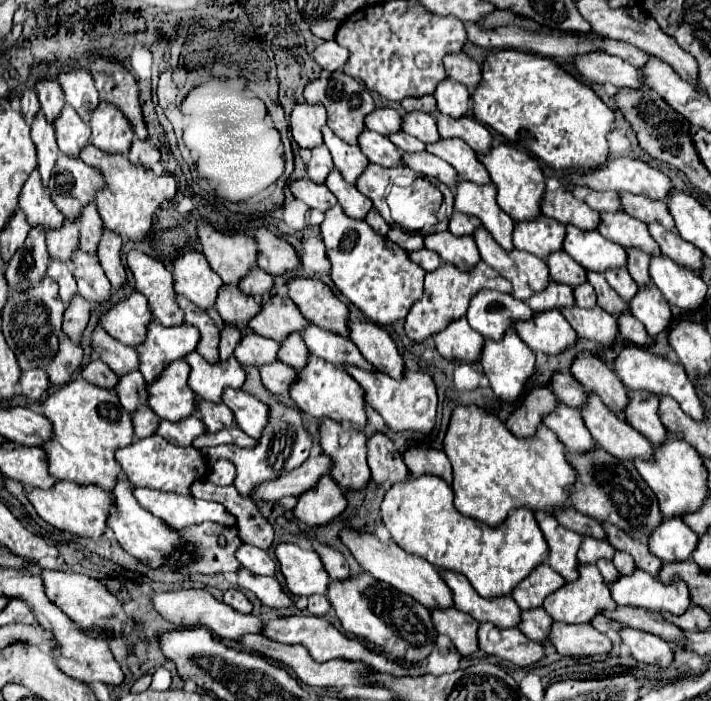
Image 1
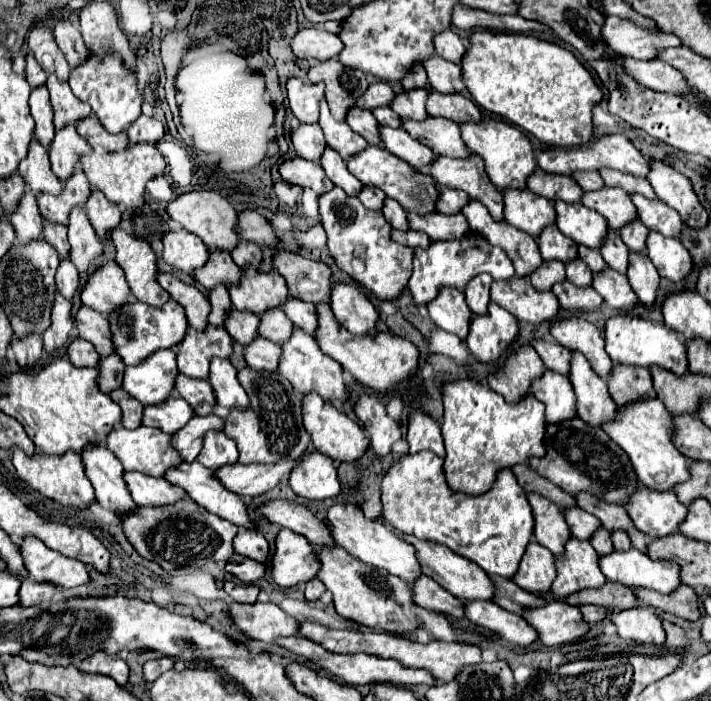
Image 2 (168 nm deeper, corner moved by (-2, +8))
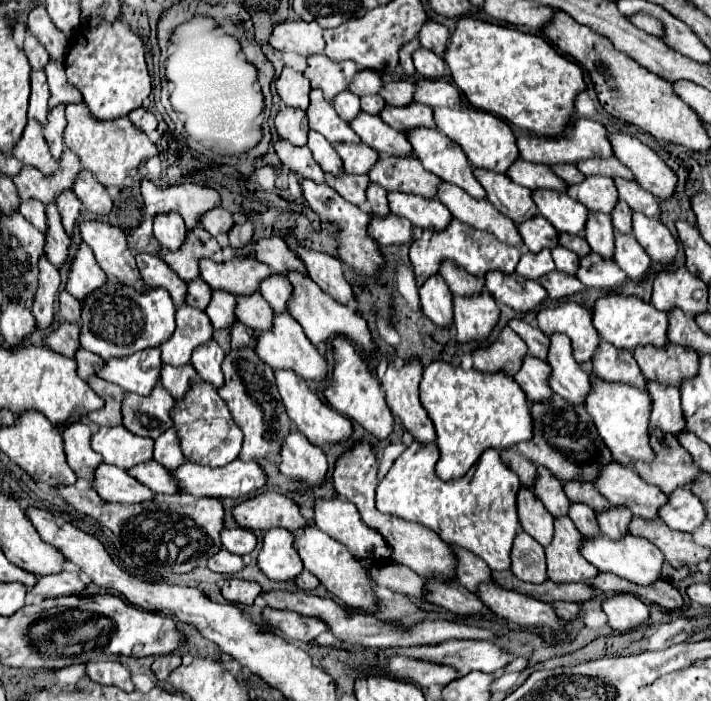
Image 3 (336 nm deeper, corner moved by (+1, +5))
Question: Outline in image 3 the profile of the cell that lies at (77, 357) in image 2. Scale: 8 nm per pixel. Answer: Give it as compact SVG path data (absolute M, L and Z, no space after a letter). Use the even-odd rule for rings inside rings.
M70 322L58 326L46 338L46 346L52 348L54 352L66 356L66 358L74 358L78 348L80 348L80 326L78 324L70 324Z

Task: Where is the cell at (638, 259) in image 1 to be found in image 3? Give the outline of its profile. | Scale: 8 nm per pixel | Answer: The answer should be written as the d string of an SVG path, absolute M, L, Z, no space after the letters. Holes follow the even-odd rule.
M618 202L612 214L612 224L618 234L632 234L632 210L626 202Z

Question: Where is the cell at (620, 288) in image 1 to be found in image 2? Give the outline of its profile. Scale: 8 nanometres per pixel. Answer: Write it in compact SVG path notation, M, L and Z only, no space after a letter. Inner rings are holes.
M609 229L609 237L605 237L605 243L599 247L605 263L615 269L615 271L621 271L625 273L627 271L627 265L629 265L629 249L625 247L625 243L621 241L619 233Z

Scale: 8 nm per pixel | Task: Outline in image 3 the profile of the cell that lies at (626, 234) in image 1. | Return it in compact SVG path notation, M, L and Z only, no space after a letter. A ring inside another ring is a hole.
M588 176L586 182L568 186L566 192L568 196L582 202L588 210L594 210L594 212L612 214L614 206L618 204L618 190L612 178L602 178L602 176L590 178Z

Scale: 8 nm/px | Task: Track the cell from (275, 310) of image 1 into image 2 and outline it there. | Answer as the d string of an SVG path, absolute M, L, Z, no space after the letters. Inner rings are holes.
M257 271L253 275L243 273L237 285L227 285L227 291L235 309L251 311L255 315L263 315L267 309L281 307L289 295L285 279L277 271Z

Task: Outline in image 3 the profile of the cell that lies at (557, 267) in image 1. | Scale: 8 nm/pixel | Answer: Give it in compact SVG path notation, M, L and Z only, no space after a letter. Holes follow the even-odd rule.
M540 214L534 216L534 220L518 226L518 232L530 252L540 252L544 248L554 250L556 246L560 246L556 228L550 222L546 222Z

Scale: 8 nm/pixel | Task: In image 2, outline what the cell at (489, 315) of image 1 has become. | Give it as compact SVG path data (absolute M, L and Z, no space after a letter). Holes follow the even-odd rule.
M481 273L481 275L473 277L473 279L467 283L465 291L463 291L469 309L471 309L473 313L477 313L477 315L483 315L483 313L487 311L487 305L489 305L489 301L491 301L491 297L489 297L489 285L491 285L491 281L493 281L491 275Z

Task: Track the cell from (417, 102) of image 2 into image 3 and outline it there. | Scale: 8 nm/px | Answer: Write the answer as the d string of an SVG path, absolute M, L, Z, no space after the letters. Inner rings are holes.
M398 80L398 82L384 82L380 96L384 98L386 104L390 106L410 106L410 102L414 102L414 84L408 80Z

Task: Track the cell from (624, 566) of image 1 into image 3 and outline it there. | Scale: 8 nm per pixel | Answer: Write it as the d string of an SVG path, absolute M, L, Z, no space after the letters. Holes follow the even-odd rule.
M610 508L608 512L596 514L598 516L598 524L602 534L606 534L612 540L620 540L624 534L628 534L628 524L632 520L632 514L628 510L622 508Z

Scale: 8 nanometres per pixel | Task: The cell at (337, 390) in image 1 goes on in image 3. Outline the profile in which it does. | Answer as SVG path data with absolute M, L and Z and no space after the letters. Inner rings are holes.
M278 314L274 318L274 326L270 332L256 332L256 334L258 334L256 354L272 370L292 370L296 376L312 382L324 382L328 378L328 362L320 356L316 346L306 338L302 326L290 314Z

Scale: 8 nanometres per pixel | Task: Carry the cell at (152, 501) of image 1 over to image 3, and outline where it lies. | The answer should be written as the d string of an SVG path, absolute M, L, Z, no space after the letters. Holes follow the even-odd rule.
M104 464L98 466L98 474L92 486L106 502L124 502L124 504L138 504L154 498L154 492L144 486L142 482L134 480L126 470Z

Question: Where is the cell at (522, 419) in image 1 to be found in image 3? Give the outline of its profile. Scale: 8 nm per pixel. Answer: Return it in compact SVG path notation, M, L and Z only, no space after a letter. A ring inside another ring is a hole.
M506 326L494 344L482 346L472 354L474 370L488 374L504 372L506 376L514 376L520 370L526 354L528 346L524 346L522 338L518 338L518 334Z

